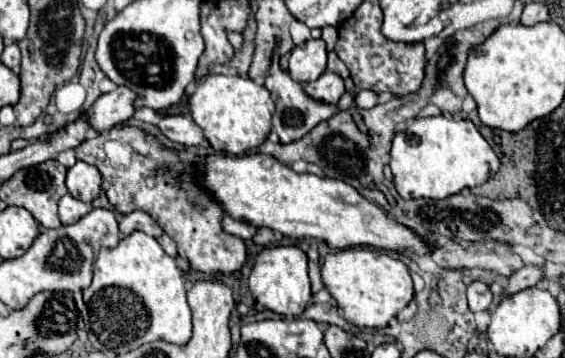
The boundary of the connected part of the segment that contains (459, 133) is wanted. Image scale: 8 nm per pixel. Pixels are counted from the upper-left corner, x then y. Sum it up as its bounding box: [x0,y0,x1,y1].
[389,116,499,200]

